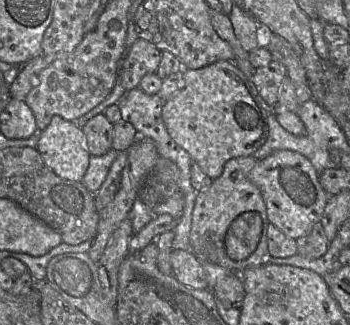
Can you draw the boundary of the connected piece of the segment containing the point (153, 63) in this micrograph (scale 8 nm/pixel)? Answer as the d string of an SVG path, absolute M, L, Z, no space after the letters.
M137 38L124 60L121 82L125 91L139 86L143 76L155 73L161 60L161 51L154 44Z

